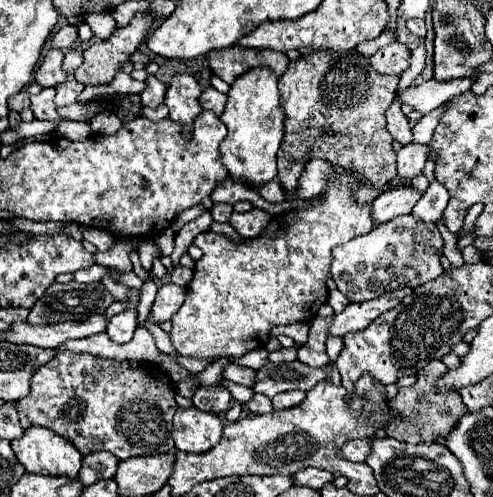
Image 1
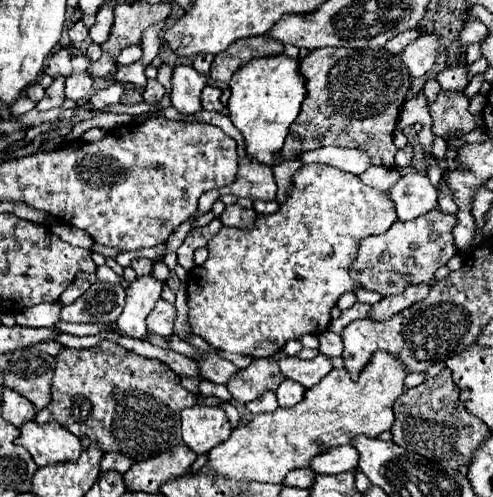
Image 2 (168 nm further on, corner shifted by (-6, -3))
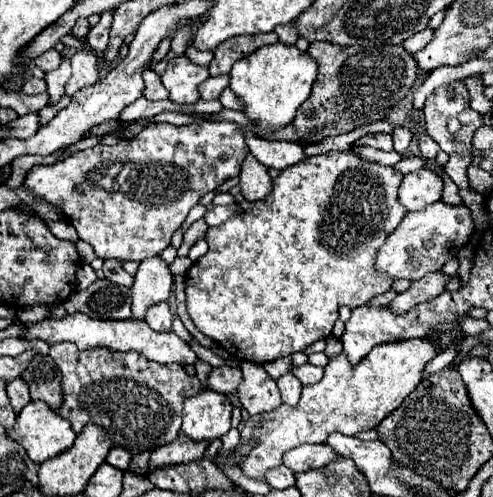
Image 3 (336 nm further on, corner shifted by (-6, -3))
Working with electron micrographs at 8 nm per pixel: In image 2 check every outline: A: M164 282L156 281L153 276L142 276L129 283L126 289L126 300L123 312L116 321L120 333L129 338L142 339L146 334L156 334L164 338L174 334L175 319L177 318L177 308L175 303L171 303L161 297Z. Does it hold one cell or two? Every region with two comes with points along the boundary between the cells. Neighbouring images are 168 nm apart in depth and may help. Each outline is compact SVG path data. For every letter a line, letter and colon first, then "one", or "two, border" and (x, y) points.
A: two, border (160, 296), (145, 318), (146, 330), (148, 332)

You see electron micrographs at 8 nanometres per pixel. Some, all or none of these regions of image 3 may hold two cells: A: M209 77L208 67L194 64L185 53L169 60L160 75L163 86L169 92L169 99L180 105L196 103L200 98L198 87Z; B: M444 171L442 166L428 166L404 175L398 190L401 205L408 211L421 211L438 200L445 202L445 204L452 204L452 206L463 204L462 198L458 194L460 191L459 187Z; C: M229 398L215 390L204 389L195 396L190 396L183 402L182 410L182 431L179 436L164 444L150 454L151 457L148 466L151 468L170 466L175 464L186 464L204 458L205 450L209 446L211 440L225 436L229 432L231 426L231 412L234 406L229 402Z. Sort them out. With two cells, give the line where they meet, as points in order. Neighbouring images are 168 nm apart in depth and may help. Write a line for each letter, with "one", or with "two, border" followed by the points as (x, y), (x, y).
A: one
B: two, border (434, 167), (434, 171), (443, 182), (440, 194), (441, 200)
C: two, border (181, 431), (196, 440), (210, 440)

